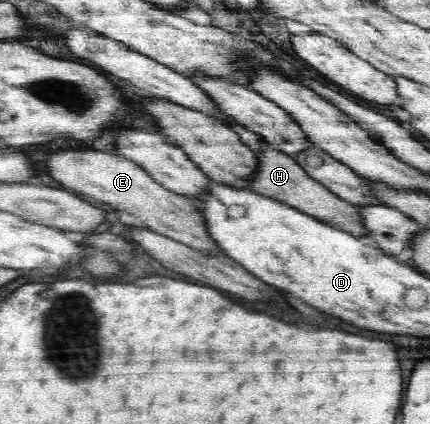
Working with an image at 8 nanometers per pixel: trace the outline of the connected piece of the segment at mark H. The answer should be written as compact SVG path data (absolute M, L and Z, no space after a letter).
M269 147L255 154L257 168L255 176L249 181L249 185L253 187L256 193L296 208L301 213L315 217L321 222L326 222L336 229L351 233L357 238L365 237L362 216L360 216L357 206L344 201L326 189L319 181L312 179L304 171L304 168L296 163L294 157Z

